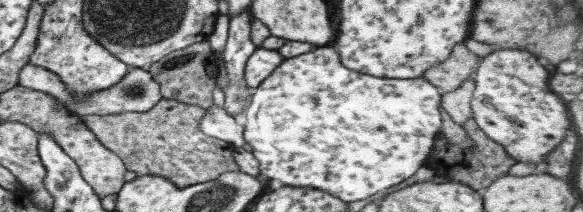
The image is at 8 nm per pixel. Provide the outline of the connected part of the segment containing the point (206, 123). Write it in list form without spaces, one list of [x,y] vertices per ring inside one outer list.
[[[214,104],[206,110],[206,115],[200,119],[199,127],[209,137],[216,137],[233,148],[242,147],[245,144],[244,126],[240,126],[233,116]]]

